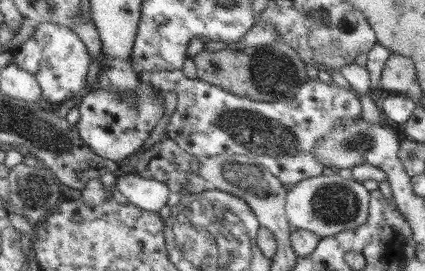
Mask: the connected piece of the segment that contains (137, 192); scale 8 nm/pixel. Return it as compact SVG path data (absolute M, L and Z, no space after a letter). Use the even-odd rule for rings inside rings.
M134 172L117 175L116 188L127 201L147 211L157 212L167 203L169 186L155 180L144 179Z

